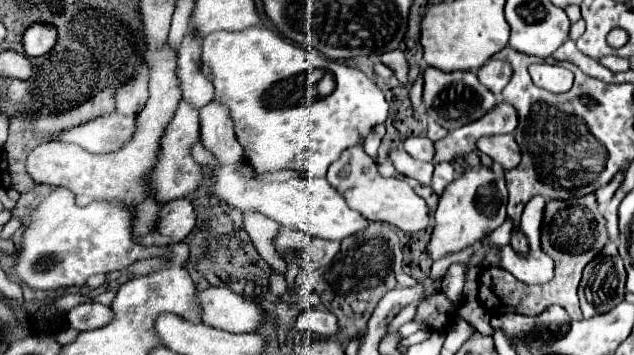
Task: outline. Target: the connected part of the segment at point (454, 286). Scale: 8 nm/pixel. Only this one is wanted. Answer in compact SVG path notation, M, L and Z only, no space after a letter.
M451 265L445 279L443 279L443 293L449 297L449 301L457 303L461 299L461 291L463 291L463 275L465 275L465 267L461 265Z

